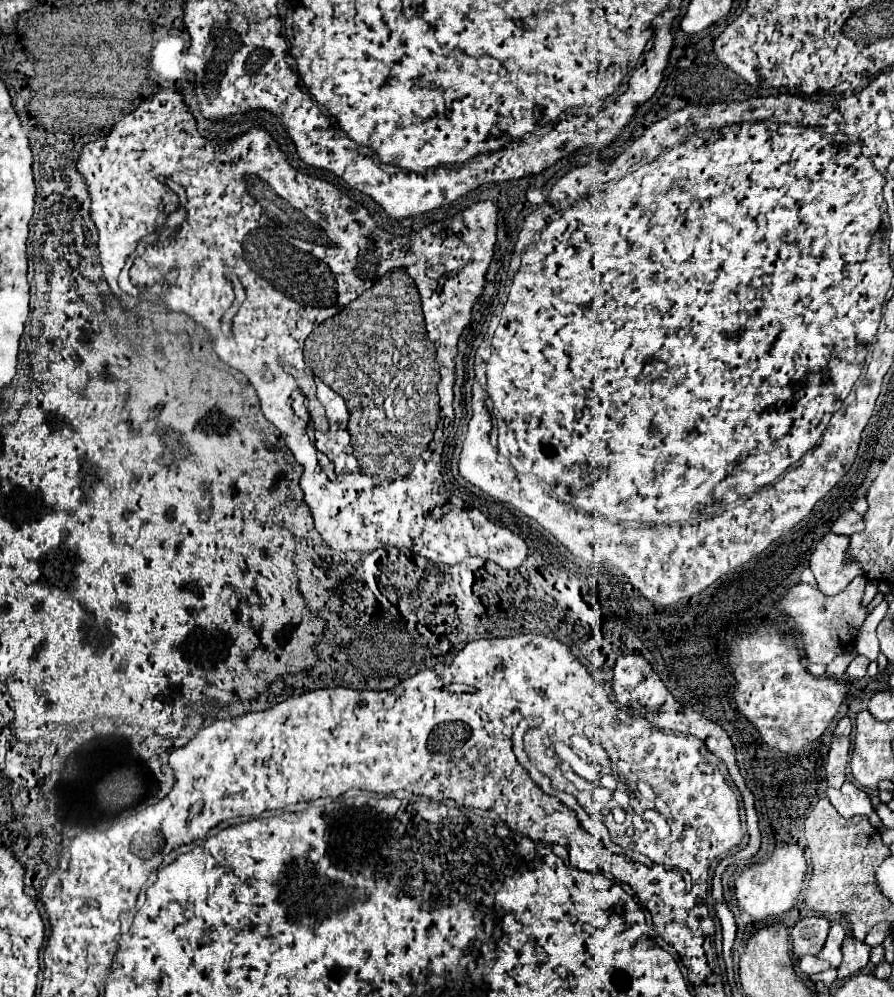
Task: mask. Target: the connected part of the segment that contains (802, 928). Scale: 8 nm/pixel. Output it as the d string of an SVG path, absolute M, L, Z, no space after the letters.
M823 916L803 918L791 930L793 952L801 958L805 954L819 954L829 932L829 920Z

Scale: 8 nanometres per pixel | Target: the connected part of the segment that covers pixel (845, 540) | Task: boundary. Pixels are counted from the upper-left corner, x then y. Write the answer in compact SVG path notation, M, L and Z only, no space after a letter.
M825 534L815 552L811 554L811 570L815 574L817 586L823 594L839 594L853 576L863 574L855 560L849 560L849 536Z

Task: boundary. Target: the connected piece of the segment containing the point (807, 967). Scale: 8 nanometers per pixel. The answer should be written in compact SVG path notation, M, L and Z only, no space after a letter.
M805 956L805 958L801 958L799 968L801 968L801 972L805 972L805 974L811 976L811 974L817 974L817 972L827 970L829 968L829 962L825 962L825 960L817 958L817 956Z

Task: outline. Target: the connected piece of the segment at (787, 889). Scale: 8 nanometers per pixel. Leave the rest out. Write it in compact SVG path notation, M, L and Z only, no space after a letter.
M779 844L767 862L755 864L753 868L737 874L735 878L737 904L743 906L743 910L751 916L753 922L761 922L769 916L785 914L799 900L805 880L807 880L807 864L801 848L795 844Z

